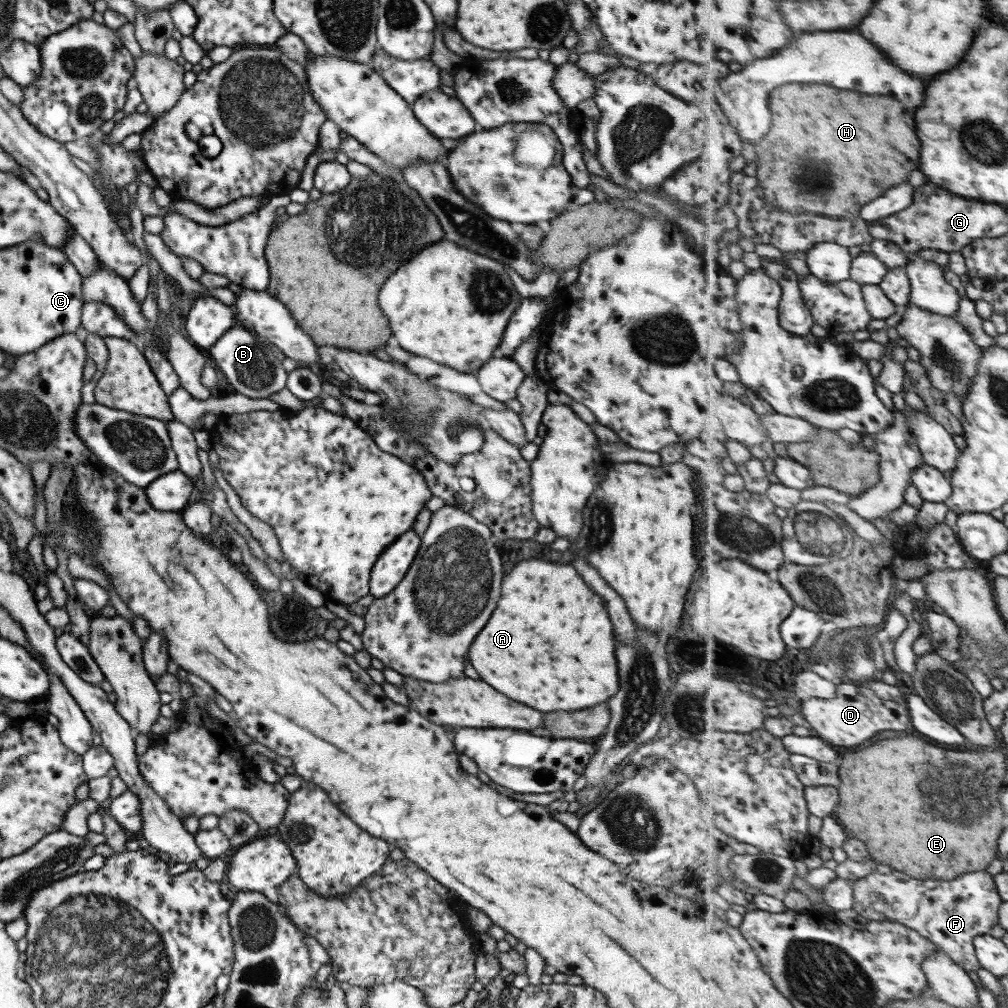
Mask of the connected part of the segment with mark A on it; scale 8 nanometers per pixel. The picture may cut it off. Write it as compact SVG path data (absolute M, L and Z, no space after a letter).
M525 560L503 576L501 598L487 624L469 646L469 662L477 676L509 700L517 700L539 712L583 710L605 702L617 692L617 670L613 658L613 634L605 606L597 594L577 576L573 566Z

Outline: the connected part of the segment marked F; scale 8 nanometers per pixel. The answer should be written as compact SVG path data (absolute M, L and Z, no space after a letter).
M877 864L877 870L853 882L854 910L867 920L891 920L917 930L933 940L937 948L957 961L966 971L981 968L976 955L975 938L1001 924L1000 908L1004 903L995 878L985 872L969 872L957 880L921 880L892 866Z

